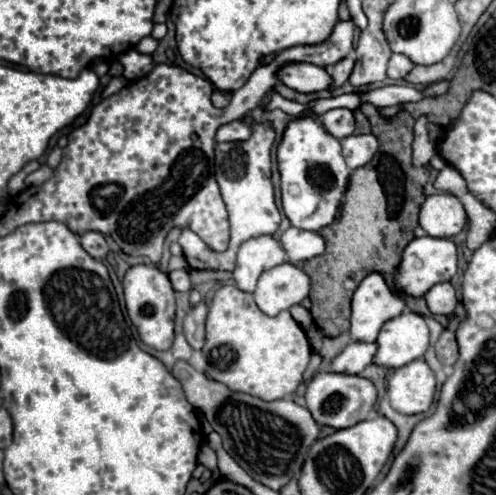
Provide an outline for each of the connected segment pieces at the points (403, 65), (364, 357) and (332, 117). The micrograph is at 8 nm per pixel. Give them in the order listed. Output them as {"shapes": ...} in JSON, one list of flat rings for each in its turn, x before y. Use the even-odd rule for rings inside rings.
{"shapes":[[[392,53,390,63,388,63,388,77,396,79,396,81,402,81,412,71,412,67,414,67,414,63,406,55]],[[350,343,346,345,346,349,332,361,332,371,340,371,340,373,350,373,350,375,358,375,364,371,364,367,368,367,374,361,374,355,378,351,376,343]],[[330,109,322,115,322,123,328,129,328,133,336,139,344,139,356,129,356,121,350,109]]]}

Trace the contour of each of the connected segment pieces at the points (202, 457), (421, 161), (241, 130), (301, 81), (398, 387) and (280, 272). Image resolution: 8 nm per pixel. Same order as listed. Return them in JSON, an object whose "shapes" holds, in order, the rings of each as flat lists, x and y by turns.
{"shapes":[[[202,447,202,449,200,449,200,455,198,455,198,461,200,461,206,469,212,469,214,473,218,473,218,467,216,467,218,455,216,455,214,449,210,449,210,447]],[[422,115,416,119,416,125,414,125,414,163,416,165,428,165,430,159,436,155,438,147,428,139,428,131,426,131,426,123,428,123,428,117]],[[232,121,218,129,216,141,246,141,246,139,250,139,250,135,252,135,252,129,246,123]],[[288,63,278,71,278,79,298,93,320,93,332,87,330,73,310,63]],[[420,357,410,361,404,367,392,369,388,375,388,397,396,411,404,415,424,413,430,409,434,391,436,391,436,377,428,363]],[[292,263,276,265,258,279,254,299,262,313,276,317,280,311,300,305,310,295,310,277]]]}

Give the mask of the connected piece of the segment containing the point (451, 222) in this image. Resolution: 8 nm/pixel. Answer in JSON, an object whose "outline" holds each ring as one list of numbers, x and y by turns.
{"outline":[[452,193,430,195,420,207,420,225,430,237,454,237,466,225,464,205]]}

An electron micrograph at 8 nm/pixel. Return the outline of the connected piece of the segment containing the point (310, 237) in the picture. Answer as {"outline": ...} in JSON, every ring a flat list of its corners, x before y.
{"outline":[[290,227,282,235,280,241,284,243,284,249,288,251,288,257,292,263,318,257,326,249,326,241,320,233,304,231,304,229,296,229,296,227]]}

